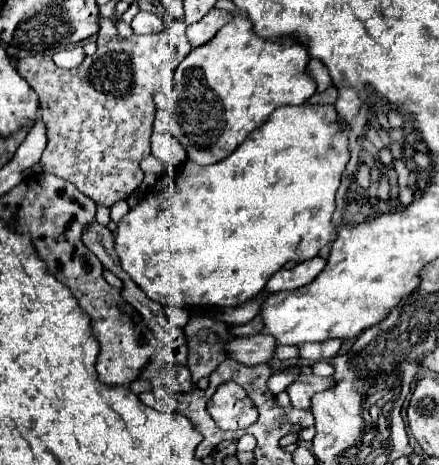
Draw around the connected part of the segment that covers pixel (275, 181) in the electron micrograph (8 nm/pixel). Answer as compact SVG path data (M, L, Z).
M300 104L300 106L282 106L270 114L264 126L256 128L244 144L232 152L232 156L224 158L222 162L210 164L210 166L198 166L194 162L184 162L172 180L170 188L170 174L162 176L160 182L146 194L146 198L130 210L120 222L118 222L118 232L114 236L116 250L120 256L120 264L124 272L146 292L148 298L160 302L162 306L178 306L178 308L212 308L212 306L240 306L252 296L256 296L268 282L268 278L278 272L284 262L294 260L302 262L308 258L318 256L318 250L336 238L336 228L330 224L332 212L334 212L334 196L340 186L340 178L344 172L344 166L348 164L350 150L348 150L348 134L344 134L344 122L340 122L340 116L334 106L312 106L312 104Z

